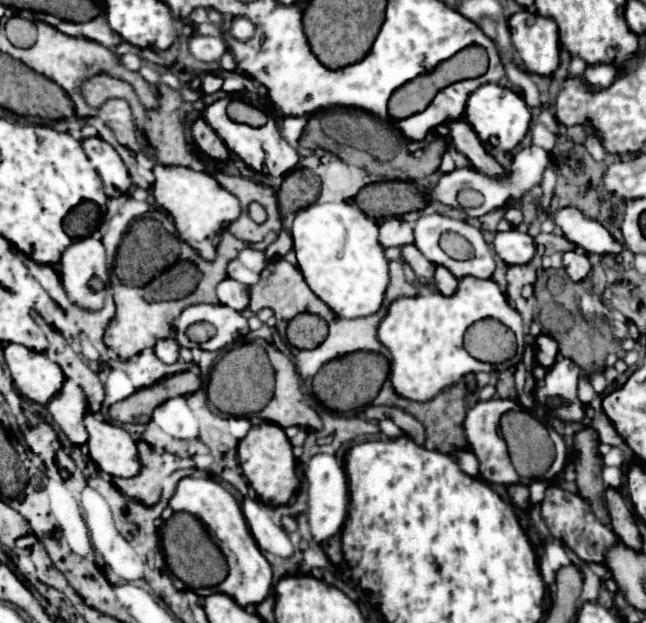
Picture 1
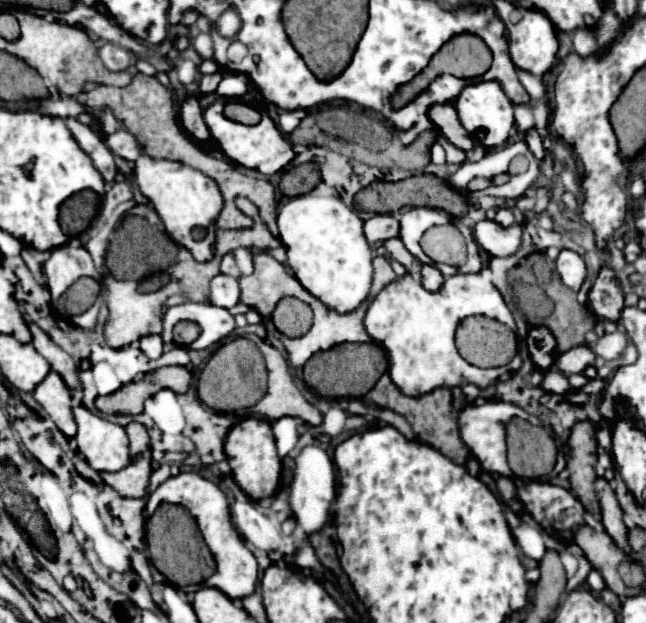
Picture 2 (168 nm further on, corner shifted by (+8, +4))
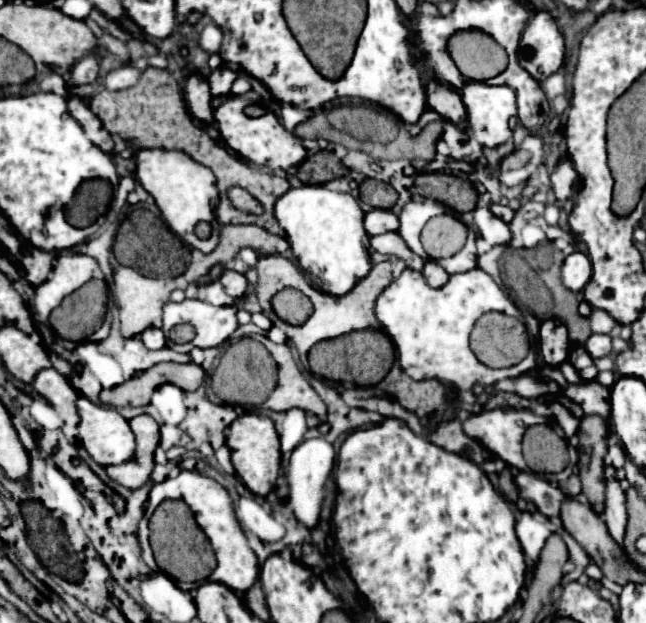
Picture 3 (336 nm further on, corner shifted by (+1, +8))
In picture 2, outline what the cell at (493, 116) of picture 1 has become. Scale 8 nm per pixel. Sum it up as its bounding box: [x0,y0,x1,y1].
[454,82,514,148]

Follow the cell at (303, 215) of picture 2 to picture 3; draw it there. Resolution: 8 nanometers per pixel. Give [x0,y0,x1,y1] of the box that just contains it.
[275,186,371,296]

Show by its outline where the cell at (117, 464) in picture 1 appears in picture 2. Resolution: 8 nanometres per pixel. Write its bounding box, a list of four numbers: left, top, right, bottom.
[72,404,130,472]

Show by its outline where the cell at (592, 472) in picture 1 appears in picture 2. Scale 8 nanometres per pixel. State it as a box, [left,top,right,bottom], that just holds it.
[568,422,600,520]

